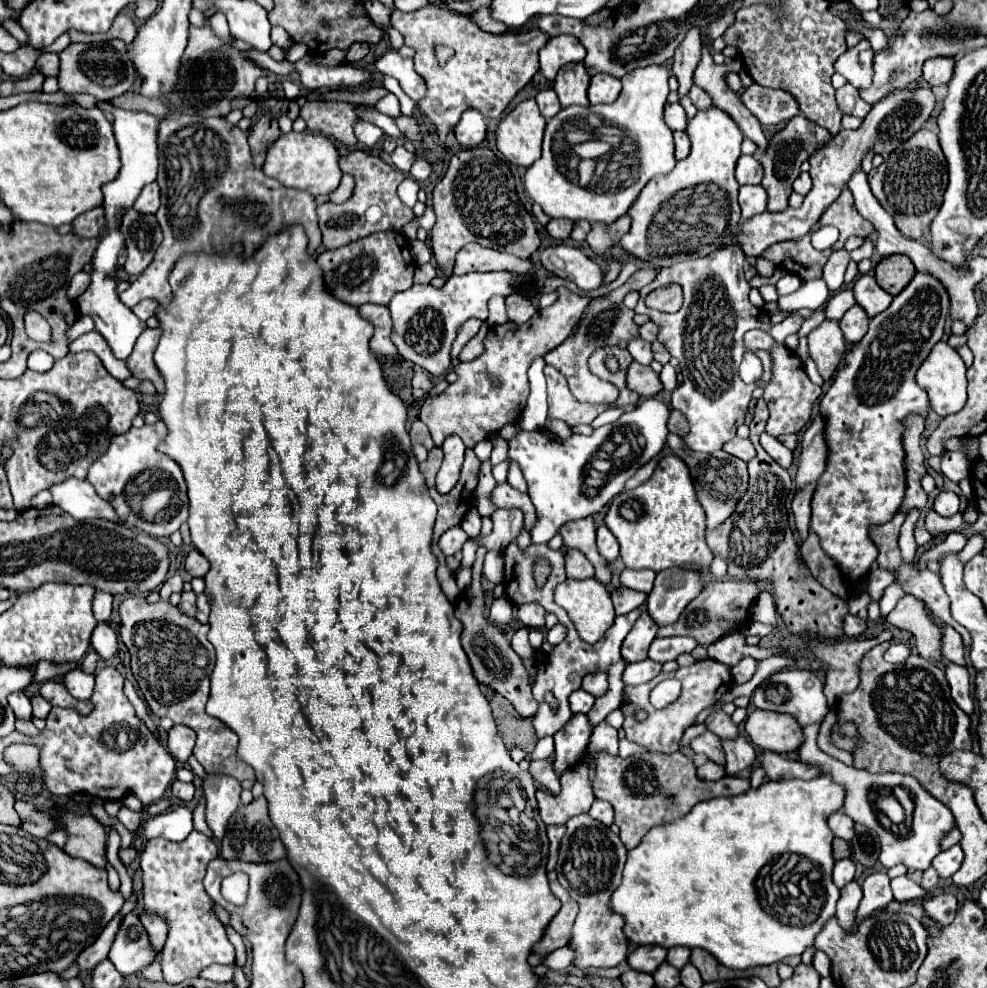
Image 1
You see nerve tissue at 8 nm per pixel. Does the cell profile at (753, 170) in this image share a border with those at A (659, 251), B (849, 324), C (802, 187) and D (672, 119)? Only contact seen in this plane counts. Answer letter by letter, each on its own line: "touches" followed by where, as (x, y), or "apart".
A: touches (734, 170)
B: apart
C: apart
D: apart

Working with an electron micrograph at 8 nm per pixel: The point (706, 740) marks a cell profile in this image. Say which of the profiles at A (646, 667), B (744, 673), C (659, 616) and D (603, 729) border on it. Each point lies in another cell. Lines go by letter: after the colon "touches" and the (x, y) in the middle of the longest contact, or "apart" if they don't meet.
A: apart
B: apart
C: apart
D: apart

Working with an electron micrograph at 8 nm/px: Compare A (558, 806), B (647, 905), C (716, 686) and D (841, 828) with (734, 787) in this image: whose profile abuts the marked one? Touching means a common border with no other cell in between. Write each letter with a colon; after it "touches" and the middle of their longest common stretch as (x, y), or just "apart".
A: touches (593, 790)
B: touches (687, 813)
C: touches (663, 752)
D: apart

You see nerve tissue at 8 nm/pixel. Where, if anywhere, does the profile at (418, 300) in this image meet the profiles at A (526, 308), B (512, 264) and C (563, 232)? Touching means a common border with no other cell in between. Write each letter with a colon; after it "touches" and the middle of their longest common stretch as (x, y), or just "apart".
A: touches (513, 293)
B: touches (486, 272)
C: apart

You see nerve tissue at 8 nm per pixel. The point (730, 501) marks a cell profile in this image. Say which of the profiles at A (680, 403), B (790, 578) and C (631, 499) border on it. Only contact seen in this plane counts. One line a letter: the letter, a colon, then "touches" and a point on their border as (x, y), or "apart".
A: touches (697, 451)
B: touches (738, 500)
C: touches (693, 486)

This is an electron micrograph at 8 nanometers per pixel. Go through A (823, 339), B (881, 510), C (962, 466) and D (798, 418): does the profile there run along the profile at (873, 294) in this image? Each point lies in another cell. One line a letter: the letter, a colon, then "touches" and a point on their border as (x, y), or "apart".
A: apart
B: touches (883, 309)
C: apart
D: apart

